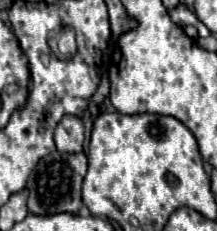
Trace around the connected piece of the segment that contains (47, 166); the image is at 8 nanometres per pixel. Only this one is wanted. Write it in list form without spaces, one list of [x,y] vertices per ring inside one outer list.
[[[54,151],[50,155],[46,155],[36,169],[32,171],[26,187],[30,189],[30,197],[28,197],[28,211],[36,213],[36,215],[54,215],[58,211],[70,211],[70,213],[78,213],[82,199],[80,199],[80,191],[82,191],[82,181],[86,175],[86,153],[60,153]]]

